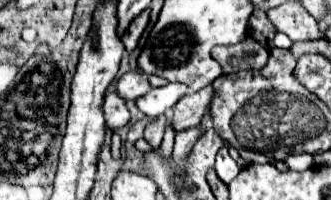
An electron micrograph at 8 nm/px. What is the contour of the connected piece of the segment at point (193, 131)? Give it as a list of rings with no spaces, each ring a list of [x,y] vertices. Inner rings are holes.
[[[191,127],[187,131],[179,131],[175,137],[175,149],[173,155],[175,159],[183,159],[185,153],[189,153],[189,149],[195,145],[195,141],[201,137],[201,127]]]

